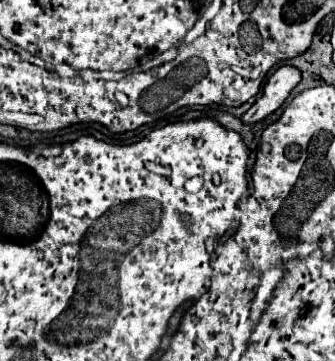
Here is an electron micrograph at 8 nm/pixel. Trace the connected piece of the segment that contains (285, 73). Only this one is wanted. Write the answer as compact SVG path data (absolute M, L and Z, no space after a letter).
M290 64L280 66L266 82L264 94L252 104L252 108L242 116L242 120L246 124L264 120L268 114L272 114L284 104L284 100L300 84L300 80L302 80L302 72L296 66L290 66Z

